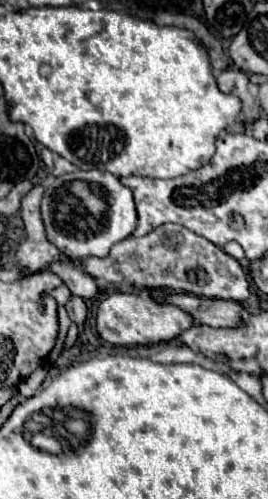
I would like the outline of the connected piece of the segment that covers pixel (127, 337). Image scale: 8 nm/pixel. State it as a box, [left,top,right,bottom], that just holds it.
[96,293,194,345]

